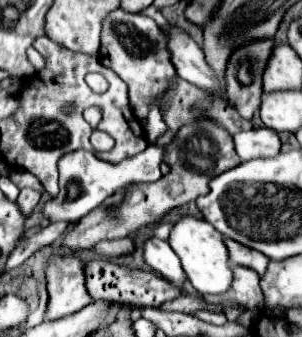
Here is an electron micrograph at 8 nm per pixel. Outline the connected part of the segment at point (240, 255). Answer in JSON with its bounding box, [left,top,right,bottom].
[225,240,269,276]

